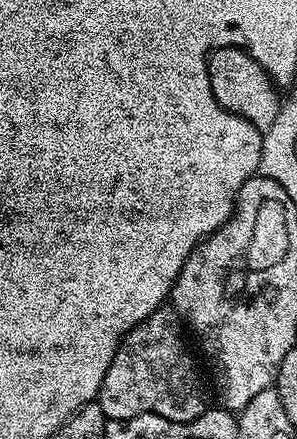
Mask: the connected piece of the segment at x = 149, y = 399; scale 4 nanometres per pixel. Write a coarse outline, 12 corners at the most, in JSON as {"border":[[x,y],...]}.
{"border":[[153,313],[122,339],[99,394],[111,421],[207,408],[178,322]]}

